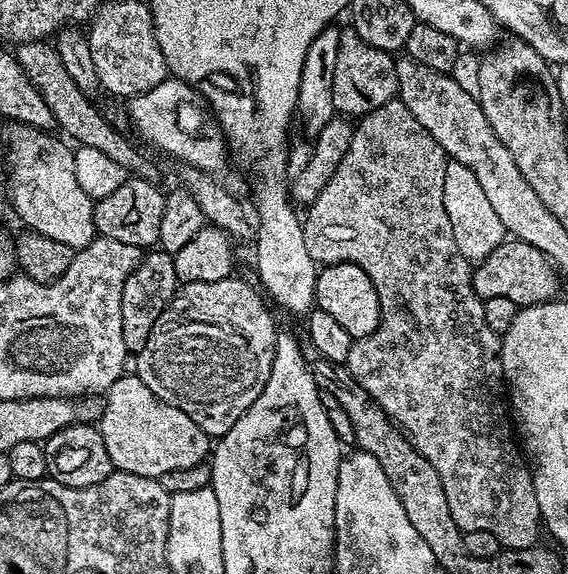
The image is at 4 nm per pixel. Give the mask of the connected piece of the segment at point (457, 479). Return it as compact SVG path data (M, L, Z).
M399 98L374 109L355 124L350 149L346 149L346 157L342 157L338 169L334 169L334 177L326 181L326 189L322 189L322 193L318 193L318 197L307 208L308 216L306 214L303 216L306 253L310 253L310 257L318 265L329 263L358 265L358 269L362 269L362 273L366 273L370 281L374 281L374 289L378 289L380 327L374 329L370 337L362 337L353 342L346 364L347 374L351 375L352 380L359 387L366 389L368 396L408 436L408 440L415 445L418 453L422 453L422 457L426 457L426 461L430 461L430 465L438 471L438 477L442 477L442 489L446 489L446 505L450 505L450 513L454 516L458 529L465 533L470 531L494 533L494 537L498 537L501 548L526 549L537 546L539 539L536 538L542 535L540 506L538 497L534 497L532 472L514 438L514 427L510 422L509 408L506 406L506 384L500 356L501 336L496 335L494 329L490 329L490 325L486 325L484 300L478 297L472 284L473 264L469 263L466 257L462 257L457 243L454 242L454 229L450 229L450 217L446 217L444 190L446 189L446 165L449 162L448 154L444 152L442 145L438 145L438 141L434 141L434 137L430 137L430 133L422 129L422 125L418 125L418 117L414 117L414 113L410 113L410 109L406 109L406 105L401 103Z

